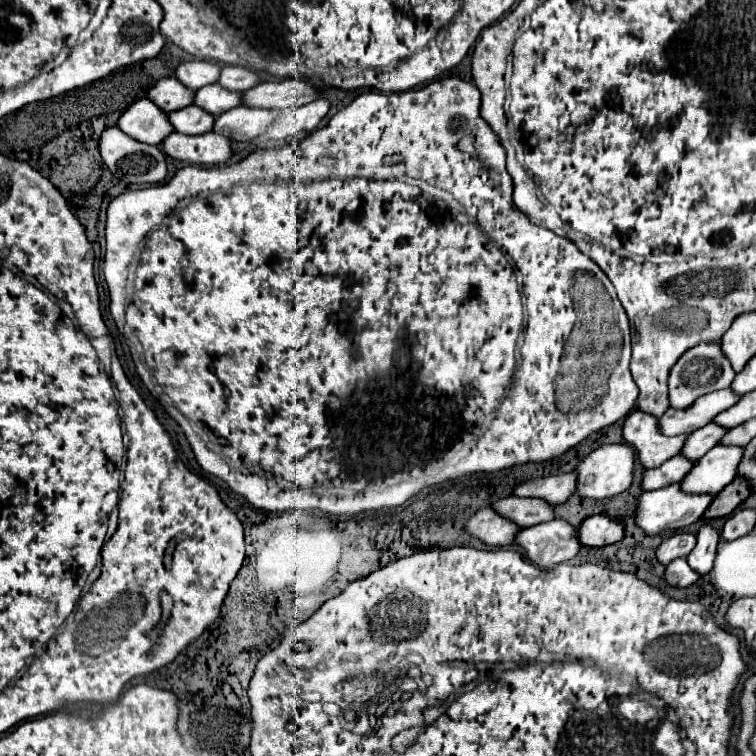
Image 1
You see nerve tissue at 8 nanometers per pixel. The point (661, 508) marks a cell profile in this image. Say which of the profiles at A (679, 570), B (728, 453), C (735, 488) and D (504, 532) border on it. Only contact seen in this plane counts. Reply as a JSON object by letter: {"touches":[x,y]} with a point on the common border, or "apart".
{"A":"apart","B":{"touches":[691,493]},"C":{"touches":[707,507]},"D":"apart"}

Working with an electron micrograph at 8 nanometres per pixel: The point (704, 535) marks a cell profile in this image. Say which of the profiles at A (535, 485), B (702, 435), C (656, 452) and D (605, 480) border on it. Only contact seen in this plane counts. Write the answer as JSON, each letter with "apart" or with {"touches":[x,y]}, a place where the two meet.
{"A":"apart","B":"apart","C":"apart","D":"apart"}

